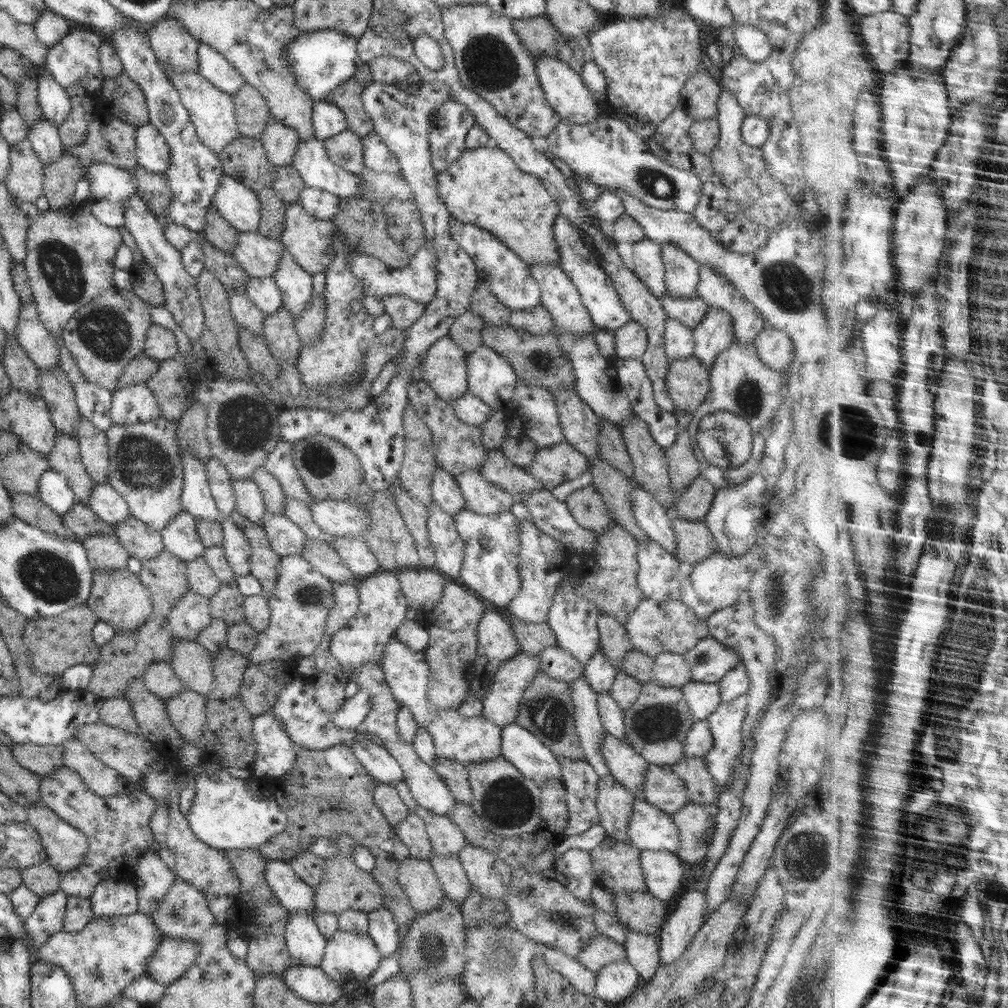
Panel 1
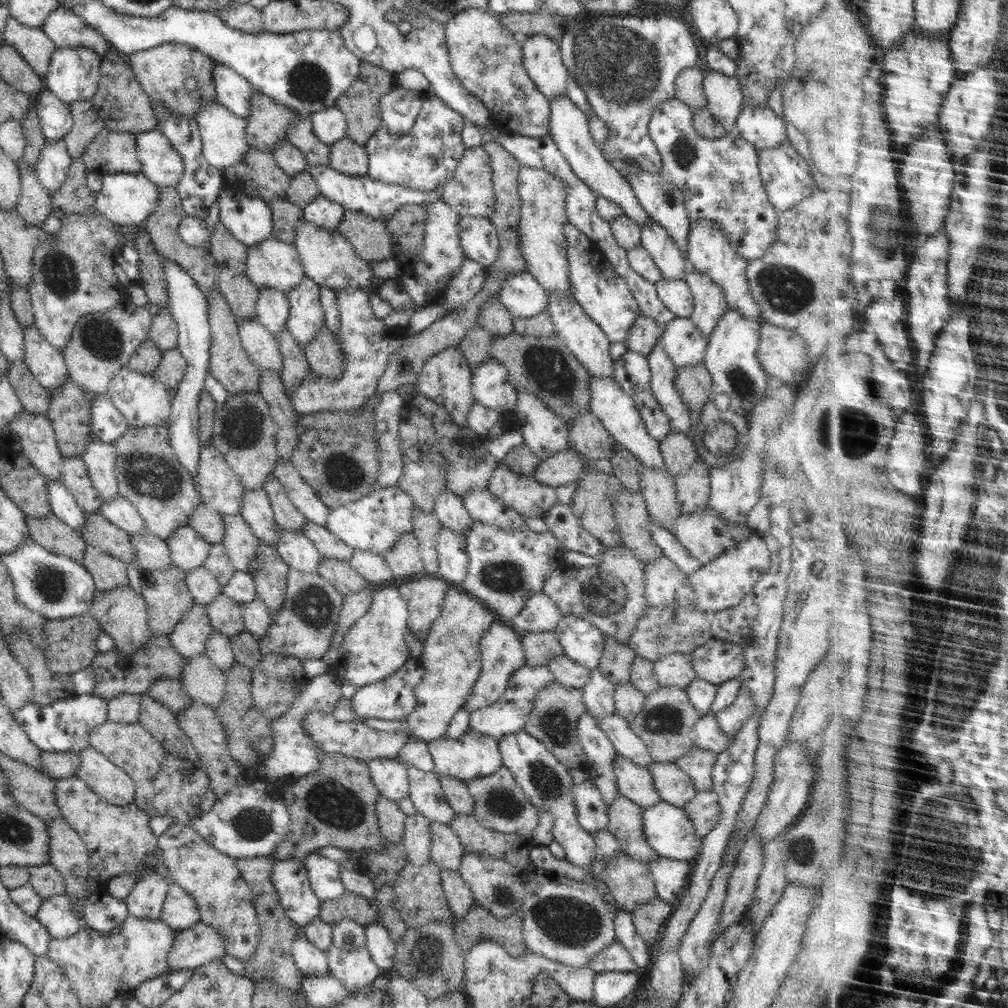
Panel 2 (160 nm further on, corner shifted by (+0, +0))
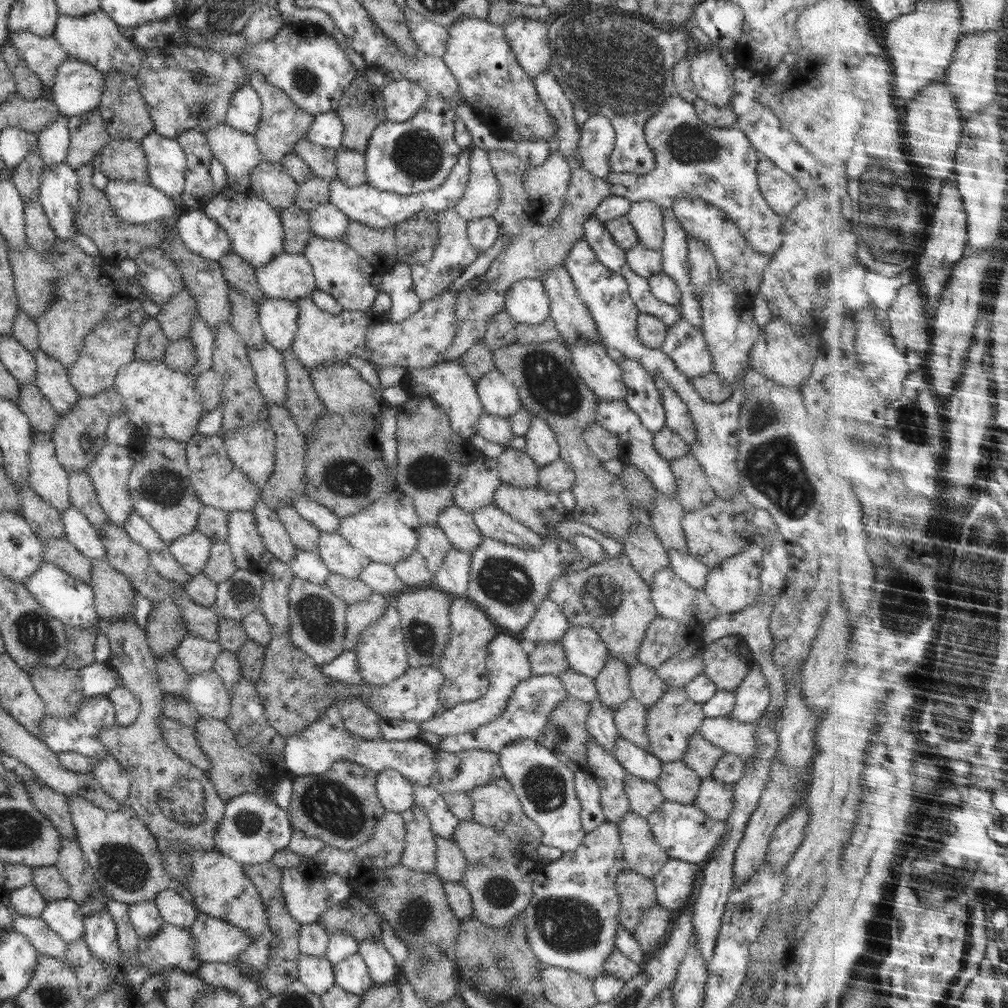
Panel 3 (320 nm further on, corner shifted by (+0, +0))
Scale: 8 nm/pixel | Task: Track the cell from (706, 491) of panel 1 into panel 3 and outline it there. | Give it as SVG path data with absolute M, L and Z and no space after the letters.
M691 452L669 461L669 465L676 482L675 499L685 511L706 508L717 496L708 484L703 468Z

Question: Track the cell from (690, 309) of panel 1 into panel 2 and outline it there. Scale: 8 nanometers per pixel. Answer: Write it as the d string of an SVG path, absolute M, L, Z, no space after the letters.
M660 280L655 284L657 297L676 317L689 317L693 309L690 287L683 280Z

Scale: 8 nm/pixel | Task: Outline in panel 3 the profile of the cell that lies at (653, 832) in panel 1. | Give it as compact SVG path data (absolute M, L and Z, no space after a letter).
M664 799L646 820L656 842L667 852L669 858L703 866L725 839L726 821L710 820L702 810L698 809L696 805Z

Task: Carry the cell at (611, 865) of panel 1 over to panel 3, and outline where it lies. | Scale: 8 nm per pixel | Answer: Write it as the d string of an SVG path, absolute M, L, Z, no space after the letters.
M632 870L620 871L615 883L621 906L619 924L633 933L645 911L657 904L655 884Z

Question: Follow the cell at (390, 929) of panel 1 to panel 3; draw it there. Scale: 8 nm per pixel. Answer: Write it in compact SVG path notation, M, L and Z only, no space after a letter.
M365 940L360 943L357 953L368 966L373 984L391 984L394 981L398 966L382 942Z

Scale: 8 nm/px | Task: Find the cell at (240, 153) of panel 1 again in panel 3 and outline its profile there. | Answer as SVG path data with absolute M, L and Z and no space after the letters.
M262 160L252 171L250 193L280 211L295 205L299 184L281 163Z

